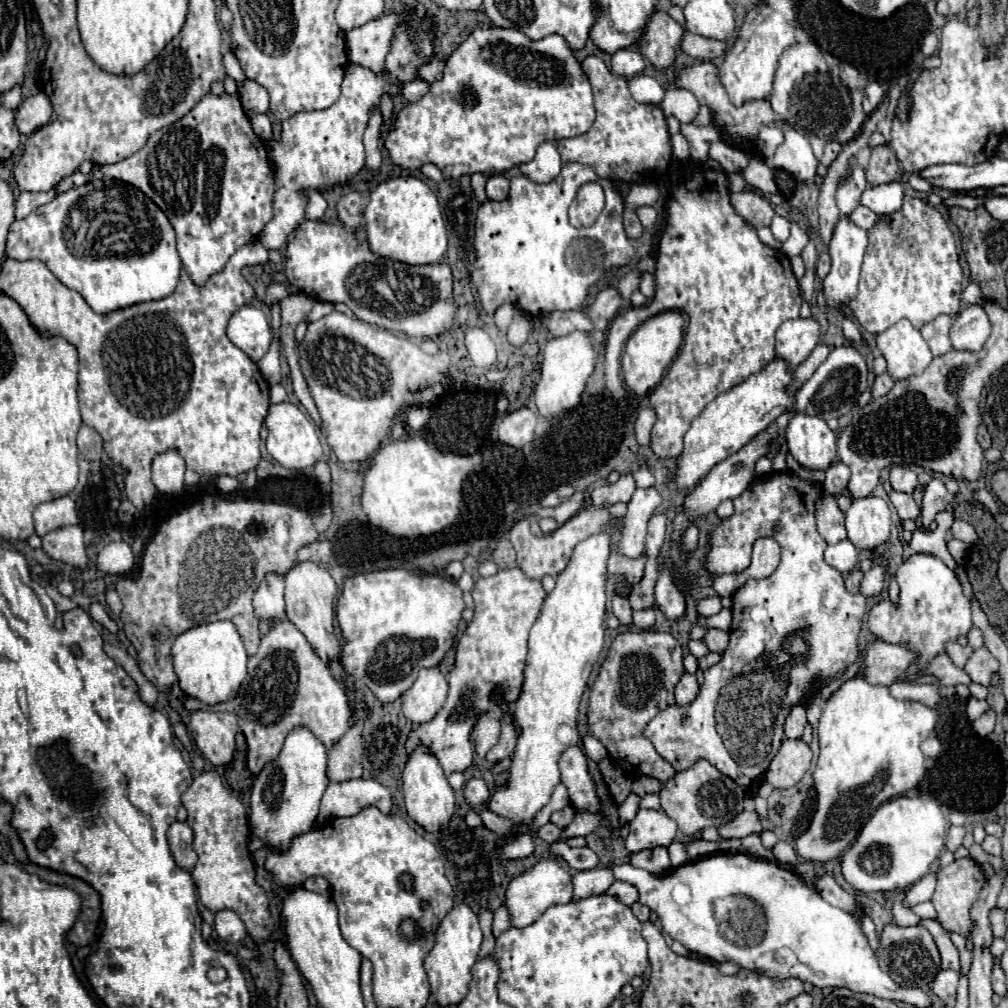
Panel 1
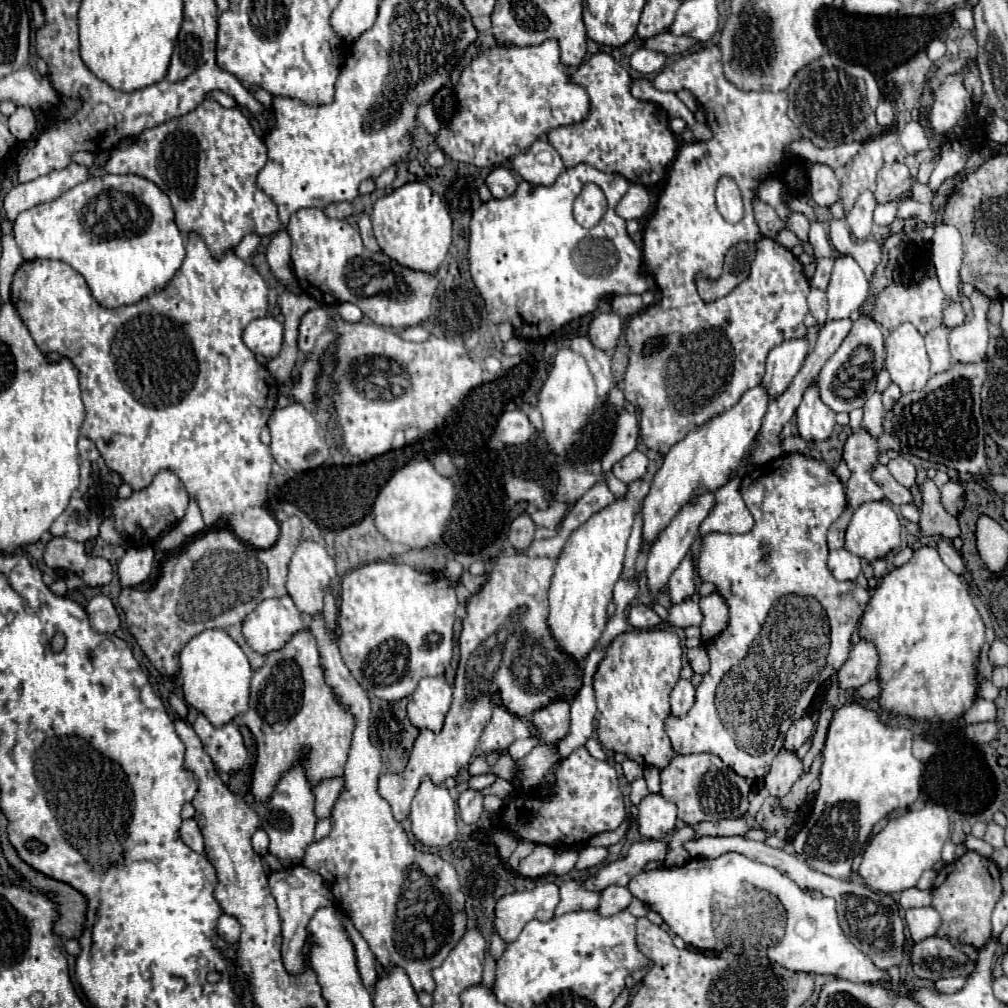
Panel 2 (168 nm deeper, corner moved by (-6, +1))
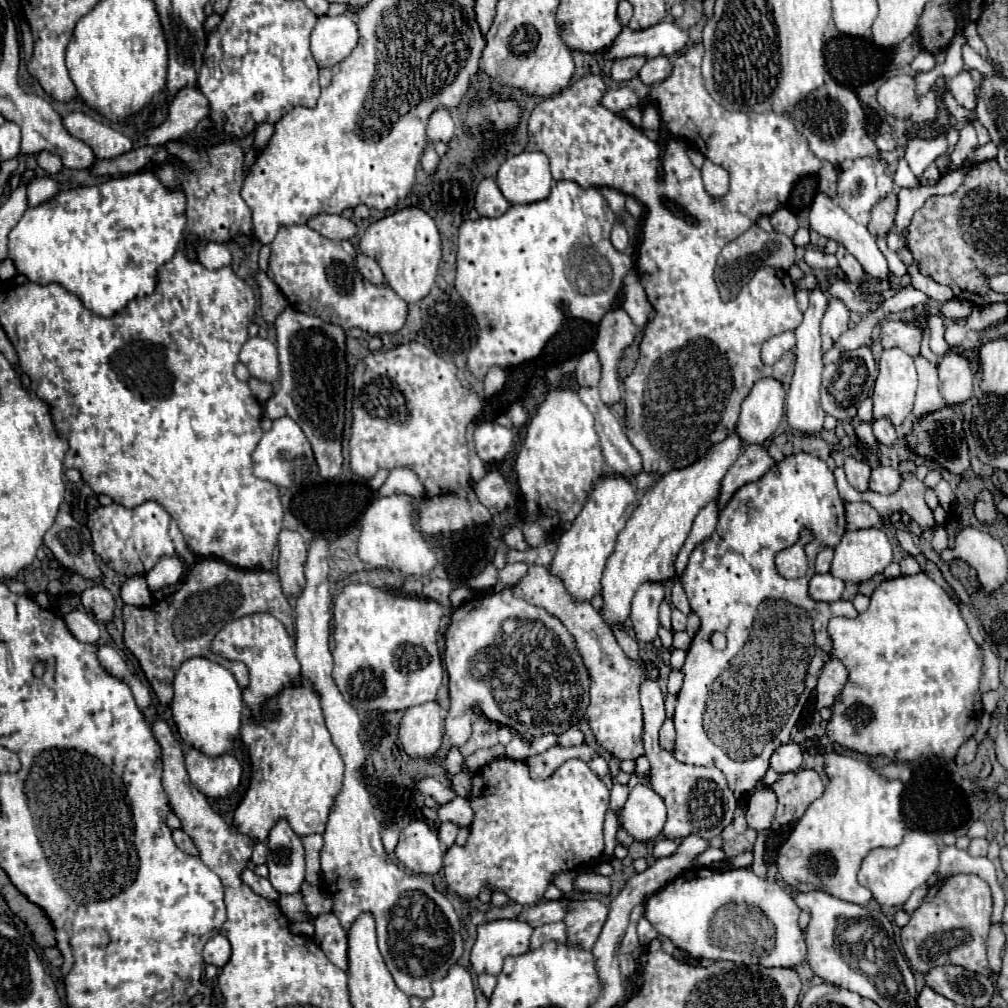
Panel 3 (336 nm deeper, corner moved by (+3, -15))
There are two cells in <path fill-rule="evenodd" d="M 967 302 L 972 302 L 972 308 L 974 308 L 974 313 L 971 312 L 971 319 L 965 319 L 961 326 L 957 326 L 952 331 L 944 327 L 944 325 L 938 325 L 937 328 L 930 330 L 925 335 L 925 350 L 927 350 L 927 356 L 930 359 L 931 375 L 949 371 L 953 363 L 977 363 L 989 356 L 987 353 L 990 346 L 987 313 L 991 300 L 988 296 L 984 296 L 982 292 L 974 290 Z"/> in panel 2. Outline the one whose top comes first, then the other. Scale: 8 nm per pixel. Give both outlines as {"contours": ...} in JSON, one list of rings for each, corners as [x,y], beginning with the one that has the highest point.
{"contours":[[[[974,290],[967,301],[972,302],[974,313],[971,319],[965,319],[961,326],[949,332],[949,349],[953,363],[971,364],[988,358],[989,319],[987,313],[991,304],[990,298]]],[[[938,325],[925,335],[925,350],[930,359],[931,375],[949,371],[953,365],[948,342],[949,332],[949,328]]]]}

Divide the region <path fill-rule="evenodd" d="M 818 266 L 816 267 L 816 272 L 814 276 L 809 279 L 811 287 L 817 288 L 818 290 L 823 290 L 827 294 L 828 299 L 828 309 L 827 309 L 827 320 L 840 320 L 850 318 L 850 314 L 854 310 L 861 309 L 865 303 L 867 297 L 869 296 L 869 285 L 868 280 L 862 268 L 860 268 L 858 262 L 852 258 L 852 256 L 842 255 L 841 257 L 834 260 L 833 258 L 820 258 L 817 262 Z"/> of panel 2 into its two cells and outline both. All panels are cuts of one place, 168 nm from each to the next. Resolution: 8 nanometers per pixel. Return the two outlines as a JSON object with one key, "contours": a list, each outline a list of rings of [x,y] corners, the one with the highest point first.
{"contours":[[[[852,256],[837,258],[825,291],[827,320],[848,319],[854,310],[861,309],[869,296],[868,286],[864,271]]],[[[820,258],[817,263],[818,266],[816,267],[816,272],[813,274],[814,276],[808,278],[809,283],[811,284],[811,287],[826,291],[835,260],[833,258]]]]}

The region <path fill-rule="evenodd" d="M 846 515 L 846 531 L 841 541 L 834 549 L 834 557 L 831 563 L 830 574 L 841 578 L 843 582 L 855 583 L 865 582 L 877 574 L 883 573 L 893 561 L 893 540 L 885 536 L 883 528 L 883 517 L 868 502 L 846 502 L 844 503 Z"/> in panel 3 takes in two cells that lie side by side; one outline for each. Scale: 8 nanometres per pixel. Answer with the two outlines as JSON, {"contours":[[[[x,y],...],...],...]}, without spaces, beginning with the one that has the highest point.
{"contours":[[[[868,502],[844,503],[846,530],[861,530],[883,526],[883,517]]],[[[872,527],[861,530],[846,530],[841,541],[834,549],[834,557],[831,563],[830,574],[841,578],[843,582],[855,583],[856,585],[865,582],[877,574],[883,573],[893,561],[893,540],[885,536],[885,528]]]]}

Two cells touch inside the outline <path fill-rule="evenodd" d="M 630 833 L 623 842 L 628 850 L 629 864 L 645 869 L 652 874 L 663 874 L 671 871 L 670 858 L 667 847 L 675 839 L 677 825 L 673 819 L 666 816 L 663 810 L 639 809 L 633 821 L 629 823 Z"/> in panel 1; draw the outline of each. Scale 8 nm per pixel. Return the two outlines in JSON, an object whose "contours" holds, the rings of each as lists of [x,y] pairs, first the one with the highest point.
{"contours":[[[[640,808],[629,825],[630,833],[623,841],[628,854],[667,848],[677,834],[676,822],[667,817],[663,810],[654,811]]],[[[666,847],[651,849],[649,852],[629,854],[629,864],[645,869],[652,874],[663,874],[672,869]]]]}

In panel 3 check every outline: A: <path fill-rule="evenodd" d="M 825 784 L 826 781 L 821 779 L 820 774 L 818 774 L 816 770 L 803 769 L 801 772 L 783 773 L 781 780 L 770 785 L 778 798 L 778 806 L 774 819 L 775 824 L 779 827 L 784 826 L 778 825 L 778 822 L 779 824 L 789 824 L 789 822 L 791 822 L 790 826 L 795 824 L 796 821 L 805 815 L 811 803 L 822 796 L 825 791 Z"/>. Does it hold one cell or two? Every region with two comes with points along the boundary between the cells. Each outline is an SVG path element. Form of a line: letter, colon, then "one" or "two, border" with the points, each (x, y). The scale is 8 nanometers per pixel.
A: one

